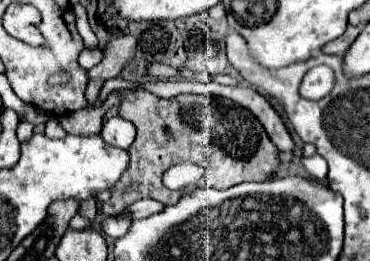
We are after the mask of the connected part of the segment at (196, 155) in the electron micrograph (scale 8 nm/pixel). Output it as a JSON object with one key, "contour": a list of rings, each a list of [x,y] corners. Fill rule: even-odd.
{"contour":[[[141,89],[125,93],[119,115],[137,127],[137,139],[127,149],[131,155],[129,167],[115,183],[111,199],[101,205],[103,213],[109,217],[121,215],[127,205],[143,197],[175,205],[183,191],[169,191],[161,183],[161,177],[177,163],[189,161],[203,167],[203,177],[197,187],[213,189],[227,189],[243,181],[265,181],[267,175],[275,173],[279,167],[279,149],[271,143],[259,119],[231,99],[211,95],[177,95],[173,99],[161,99]],[[135,179],[141,179],[141,185],[135,185]],[[129,185],[131,191],[125,193]]]}

